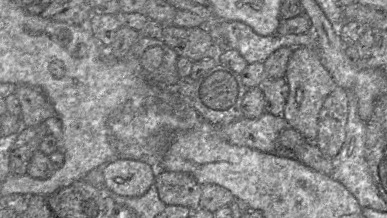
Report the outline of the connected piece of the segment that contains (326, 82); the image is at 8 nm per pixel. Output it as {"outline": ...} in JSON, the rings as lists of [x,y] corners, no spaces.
{"outline":[[[297,47],[293,49],[284,76],[289,87],[289,93],[282,117],[288,126],[297,130],[305,140],[314,143],[318,133],[319,112],[336,84],[330,73],[322,65],[316,48]]]}

